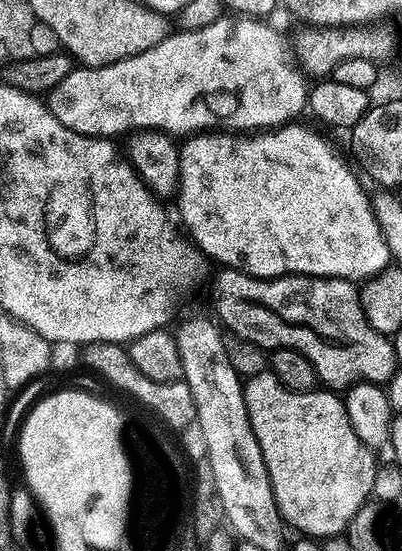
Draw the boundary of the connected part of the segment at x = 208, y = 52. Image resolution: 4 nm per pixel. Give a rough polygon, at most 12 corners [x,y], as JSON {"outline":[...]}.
{"outline":[[223,16],[49,91],[72,132],[267,132],[308,106],[269,21]]}

